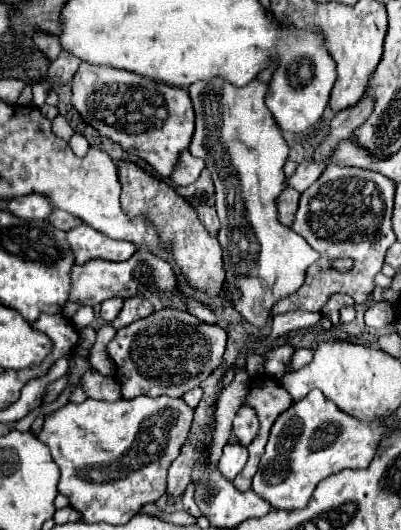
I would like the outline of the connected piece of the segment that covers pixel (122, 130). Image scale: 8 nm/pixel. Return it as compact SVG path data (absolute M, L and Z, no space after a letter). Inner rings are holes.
M82 62L72 80L72 104L102 136L118 142L124 150L136 150L174 186L170 176L194 134L194 108L186 90L158 84L126 70Z

